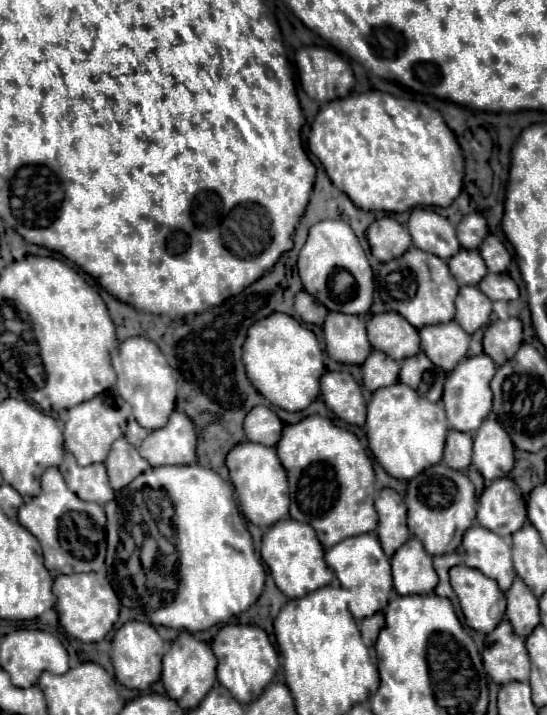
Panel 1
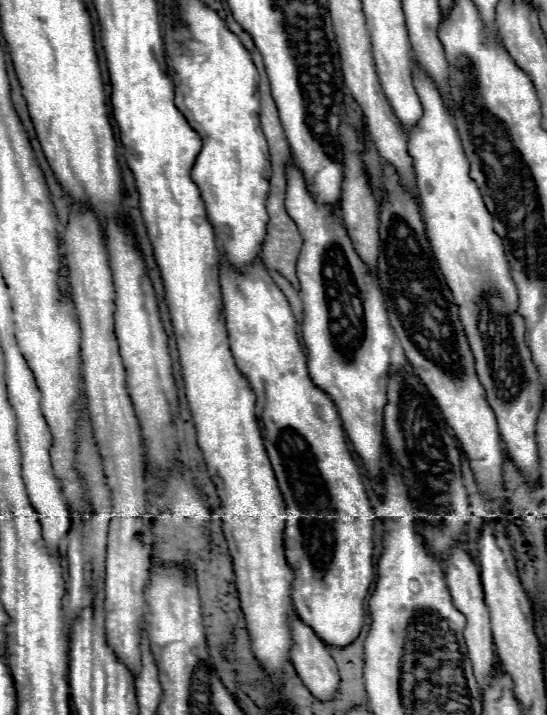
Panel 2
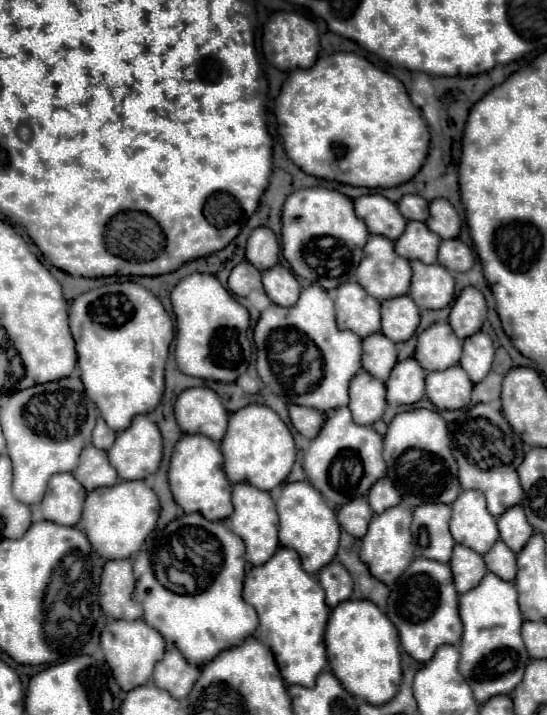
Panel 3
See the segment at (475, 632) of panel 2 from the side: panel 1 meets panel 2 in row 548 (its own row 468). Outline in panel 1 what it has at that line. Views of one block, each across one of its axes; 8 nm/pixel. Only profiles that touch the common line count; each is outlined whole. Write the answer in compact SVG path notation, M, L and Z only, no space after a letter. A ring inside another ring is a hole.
M450 430L444 448L444 464L452 466L454 470L466 470L472 458L472 436L460 434L458 430Z

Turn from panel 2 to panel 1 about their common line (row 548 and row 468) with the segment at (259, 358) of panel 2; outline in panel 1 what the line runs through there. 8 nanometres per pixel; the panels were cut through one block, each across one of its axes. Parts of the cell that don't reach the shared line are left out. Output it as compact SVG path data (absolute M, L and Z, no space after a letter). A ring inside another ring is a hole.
M318 414L308 416L300 420L298 424L288 424L284 428L284 434L280 442L276 444L278 458L282 466L288 472L288 484L290 484L290 516L298 522L310 524L318 540L324 548L334 546L336 542L342 542L344 538L366 534L376 530L376 508L374 508L374 468L372 462L362 448L360 440L340 426L336 426L330 418L322 418Z

